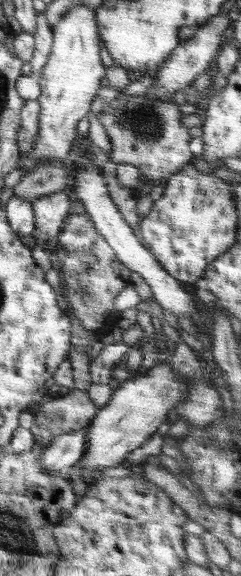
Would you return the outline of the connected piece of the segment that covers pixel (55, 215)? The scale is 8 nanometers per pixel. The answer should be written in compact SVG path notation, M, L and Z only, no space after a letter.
M59 191L57 193L41 196L33 201L33 212L35 212L35 229L46 233L53 239L62 229L65 217L68 217L71 201L70 192Z

